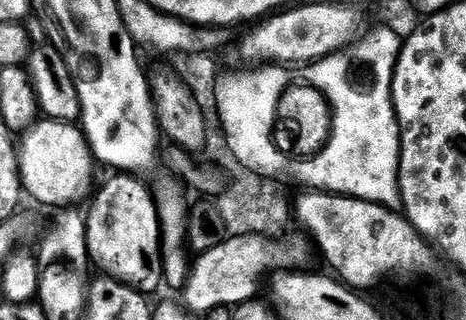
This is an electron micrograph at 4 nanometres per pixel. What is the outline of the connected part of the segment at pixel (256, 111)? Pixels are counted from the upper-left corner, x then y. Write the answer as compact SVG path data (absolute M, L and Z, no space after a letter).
M247 67L244 73L225 72L218 78L216 83L217 111L223 124L223 133L228 139L228 149L244 164L249 171L260 173L264 178L275 177L283 169L287 157L279 150L277 134L275 131L275 116L278 111L278 100L292 84L288 70L283 67Z

